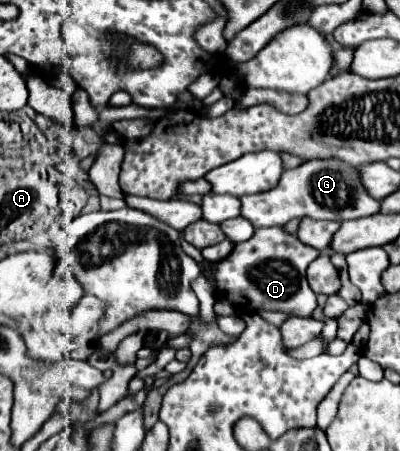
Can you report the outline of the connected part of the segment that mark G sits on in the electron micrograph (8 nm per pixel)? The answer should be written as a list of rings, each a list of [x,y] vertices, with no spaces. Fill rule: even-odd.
[[[305,161],[297,169],[283,171],[279,185],[271,191],[255,193],[255,195],[243,195],[241,199],[241,215],[257,229],[257,227],[277,227],[285,225],[287,221],[295,217],[313,217],[313,219],[335,219],[335,221],[347,221],[347,219],[359,219],[367,215],[375,215],[379,211],[379,201],[369,197],[365,187],[359,181],[357,169],[335,161]]]

